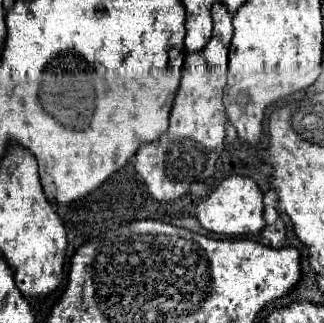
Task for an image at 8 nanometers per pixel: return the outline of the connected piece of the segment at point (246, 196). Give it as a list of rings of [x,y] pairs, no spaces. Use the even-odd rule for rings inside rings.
[[[230,176],[206,200],[198,204],[196,216],[200,224],[210,232],[226,234],[226,236],[252,236],[252,234],[258,234],[266,226],[262,196],[264,196],[262,190],[252,178]]]

